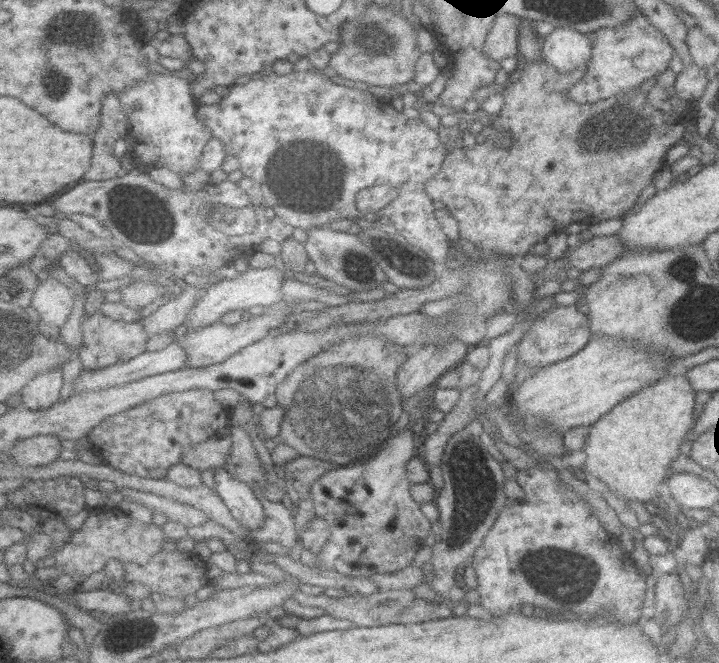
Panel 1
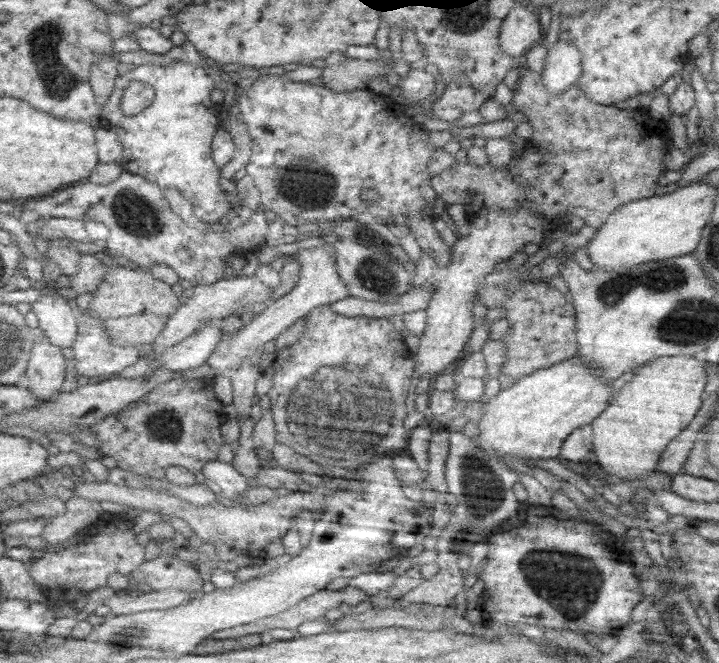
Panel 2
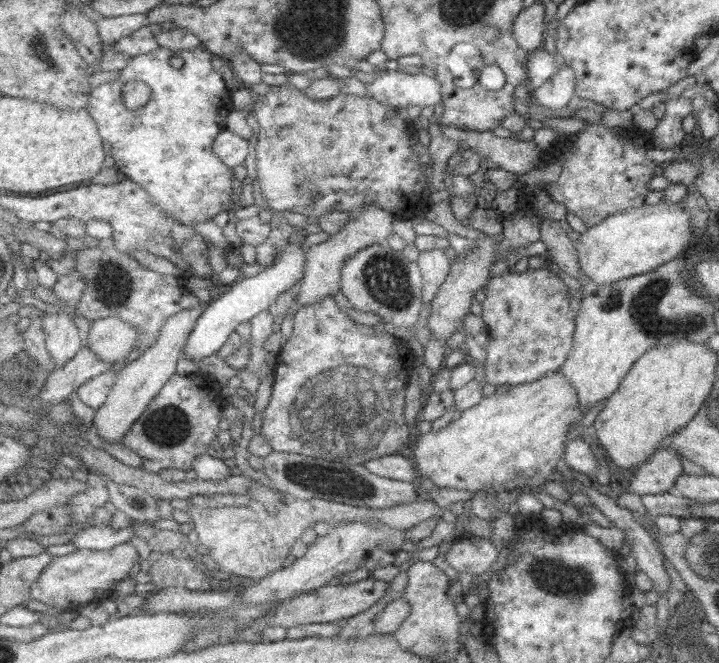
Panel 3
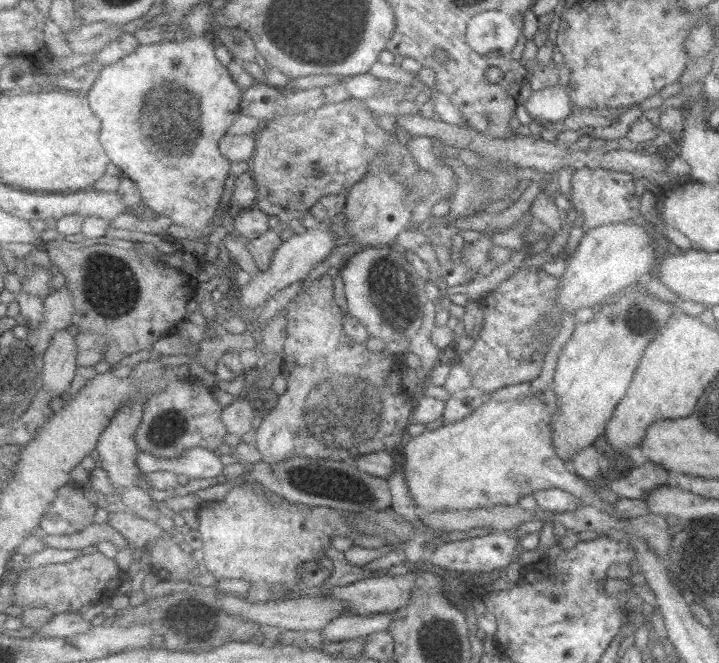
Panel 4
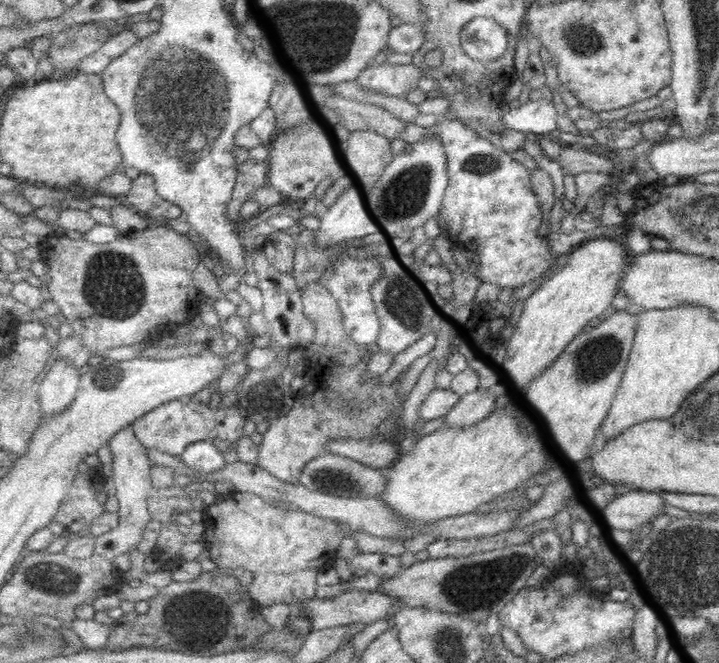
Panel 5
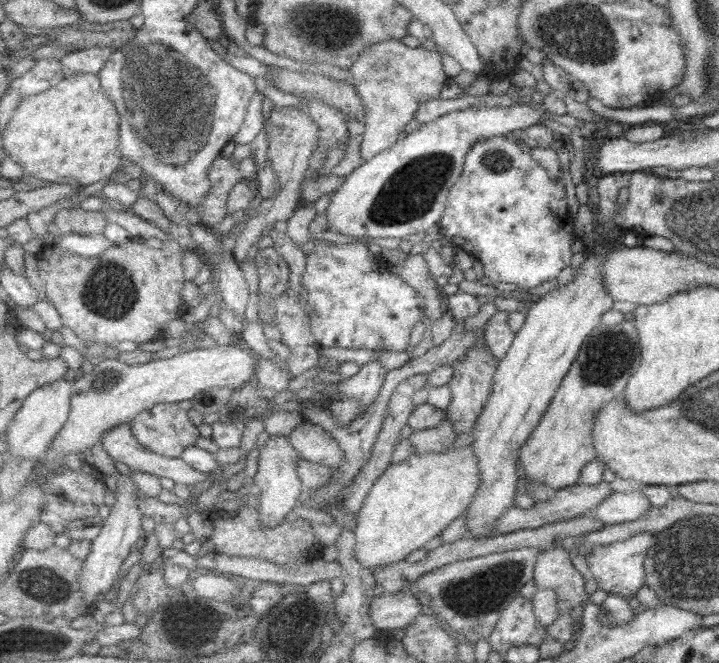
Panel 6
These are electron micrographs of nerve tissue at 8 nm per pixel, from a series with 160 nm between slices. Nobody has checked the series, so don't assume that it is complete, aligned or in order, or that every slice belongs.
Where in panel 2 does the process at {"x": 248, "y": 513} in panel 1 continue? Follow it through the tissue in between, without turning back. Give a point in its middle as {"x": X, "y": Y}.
{"x": 224, "y": 478}

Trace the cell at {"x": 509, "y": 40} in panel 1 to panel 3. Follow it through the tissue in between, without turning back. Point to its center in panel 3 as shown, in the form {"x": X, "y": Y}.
{"x": 527, "y": 29}

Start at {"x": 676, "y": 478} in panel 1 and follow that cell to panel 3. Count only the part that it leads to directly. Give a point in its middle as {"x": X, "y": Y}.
{"x": 706, "y": 488}

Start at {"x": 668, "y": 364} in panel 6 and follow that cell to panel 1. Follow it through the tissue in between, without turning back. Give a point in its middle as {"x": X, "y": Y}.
{"x": 630, "y": 450}

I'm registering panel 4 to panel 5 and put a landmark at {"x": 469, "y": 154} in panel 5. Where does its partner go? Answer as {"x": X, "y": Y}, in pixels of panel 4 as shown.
{"x": 477, "y": 149}

